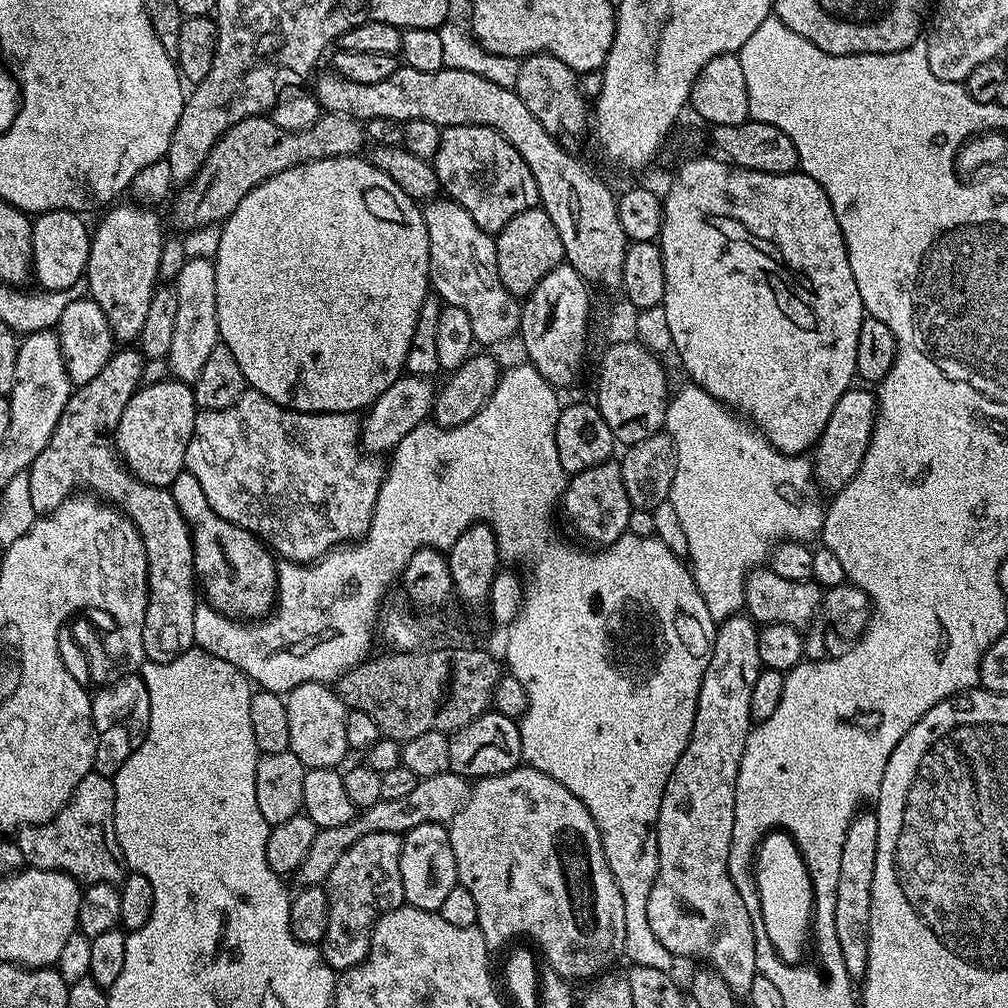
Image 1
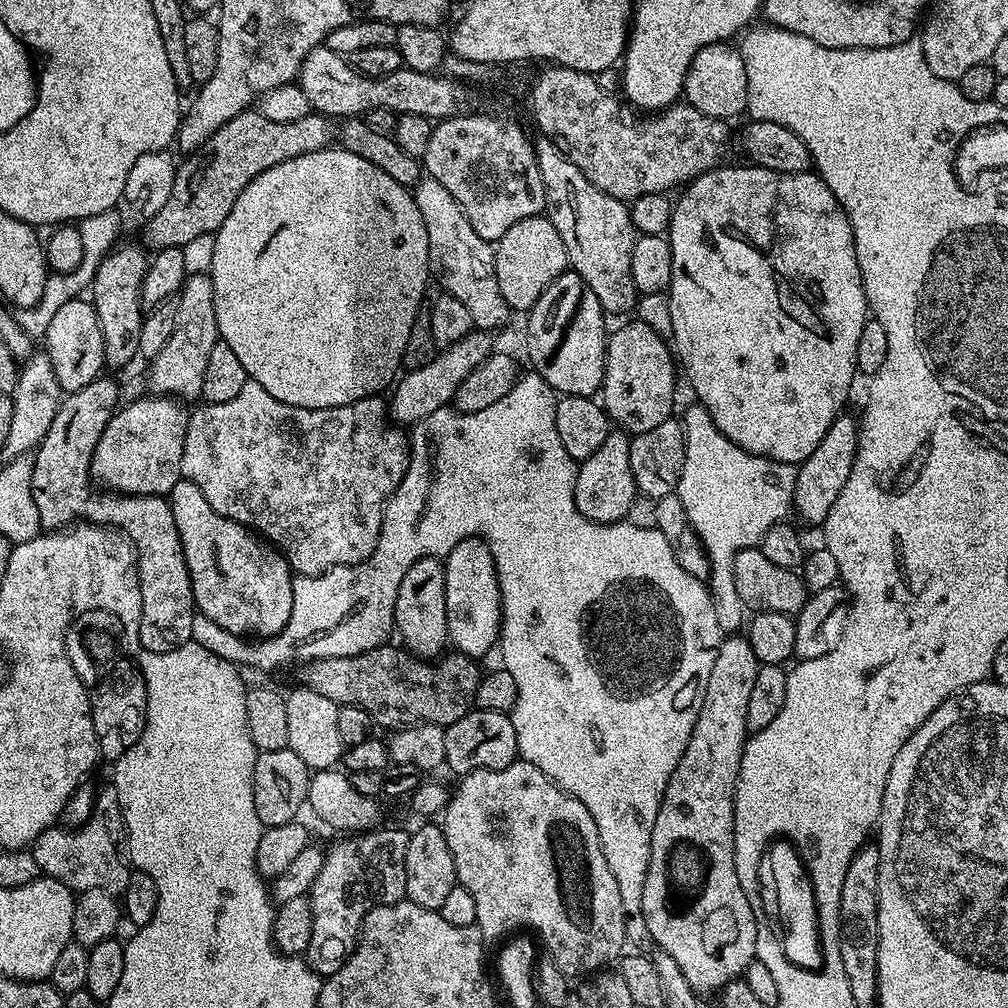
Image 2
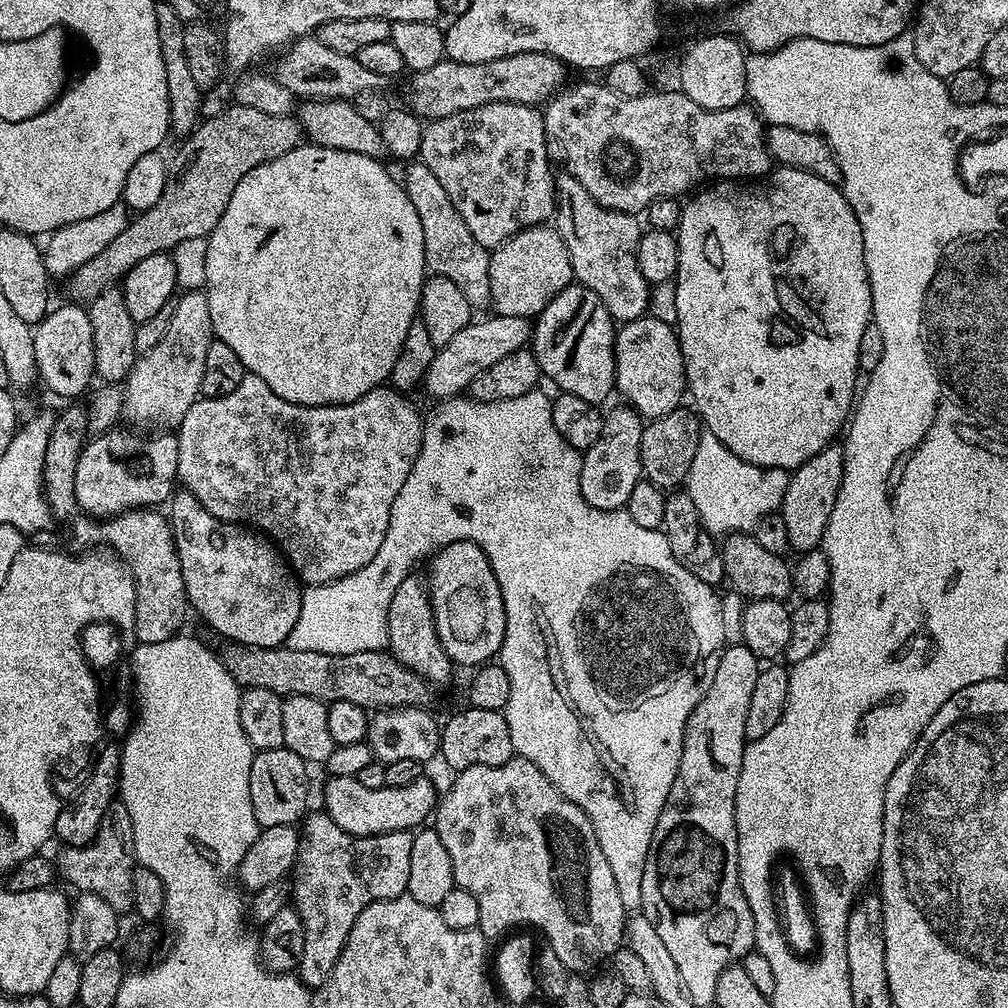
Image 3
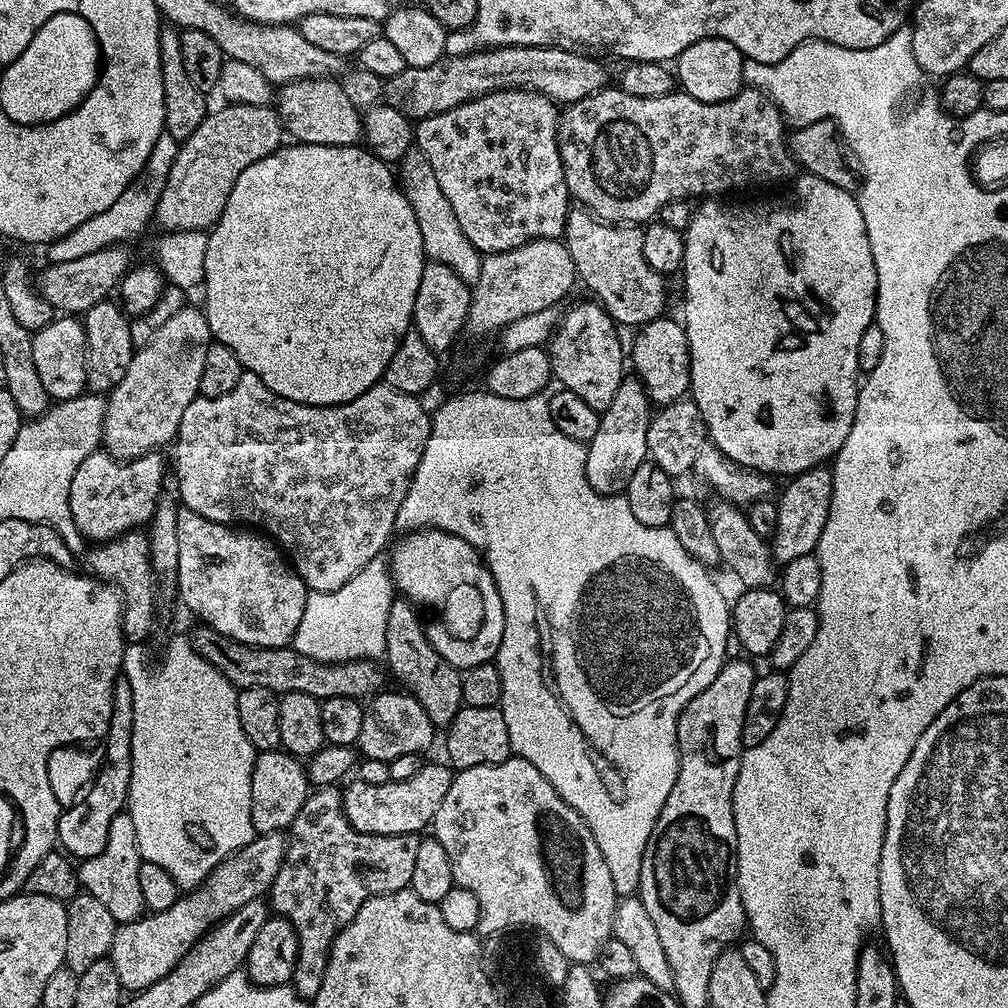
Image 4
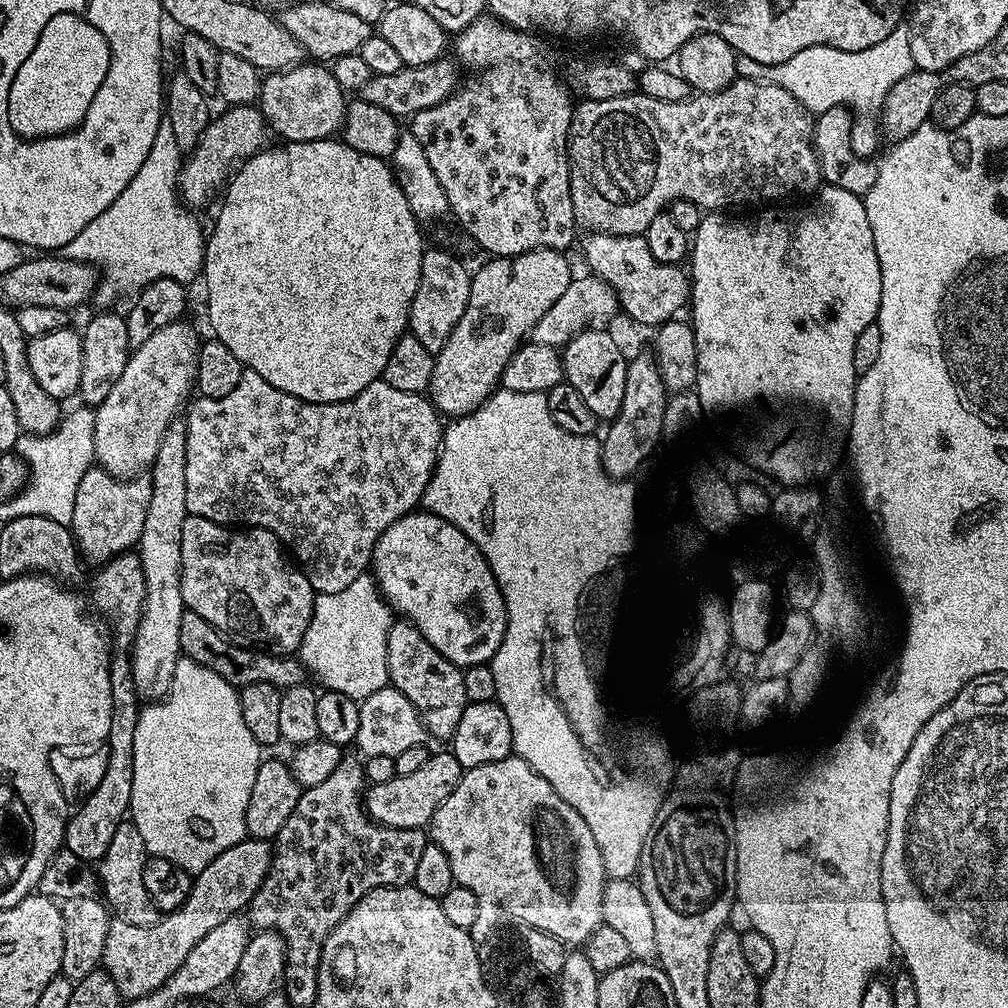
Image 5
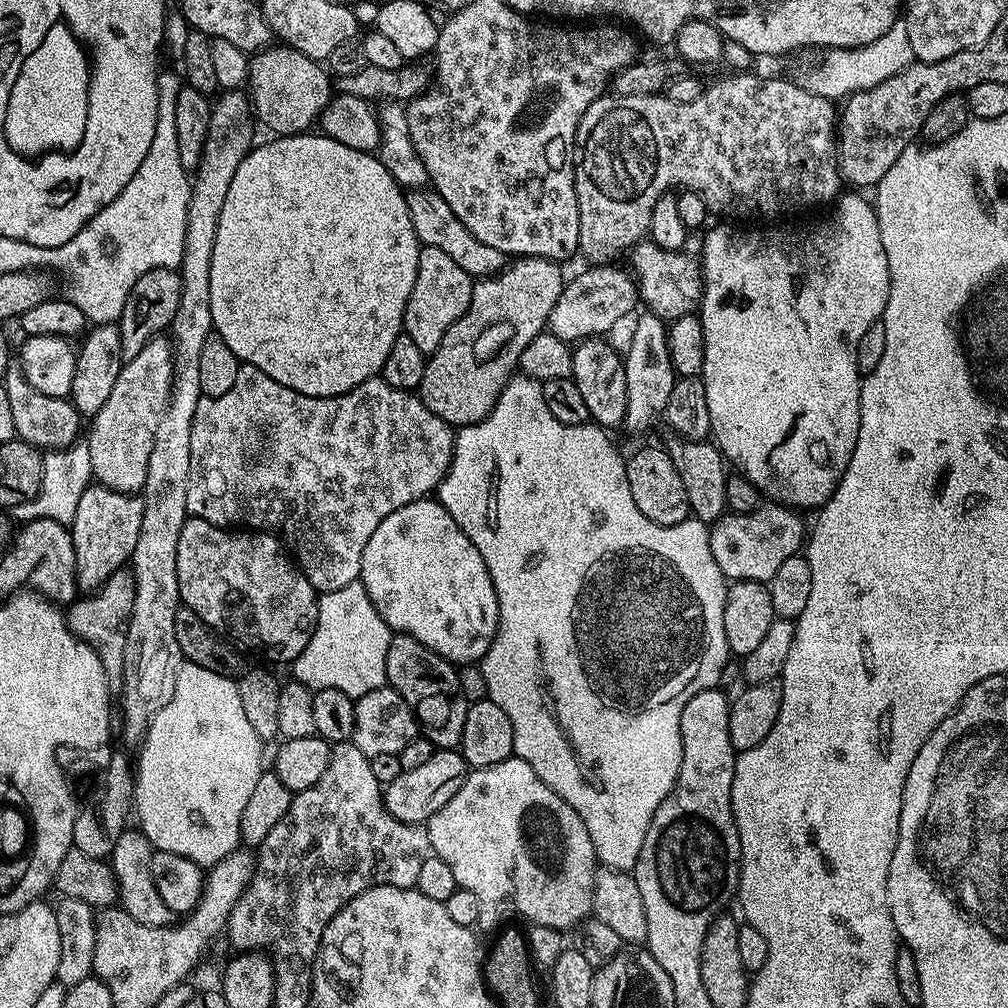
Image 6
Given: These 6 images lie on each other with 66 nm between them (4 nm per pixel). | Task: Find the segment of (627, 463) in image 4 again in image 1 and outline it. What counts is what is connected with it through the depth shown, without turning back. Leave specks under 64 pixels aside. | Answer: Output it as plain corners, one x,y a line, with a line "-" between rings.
615,459
604,464
590,466
590,470
575,473
564,487
562,512
570,523
576,527
576,532
584,540
589,540
592,546
607,546
619,536
628,532
628,523
633,507
626,494
626,486
622,482
622,470

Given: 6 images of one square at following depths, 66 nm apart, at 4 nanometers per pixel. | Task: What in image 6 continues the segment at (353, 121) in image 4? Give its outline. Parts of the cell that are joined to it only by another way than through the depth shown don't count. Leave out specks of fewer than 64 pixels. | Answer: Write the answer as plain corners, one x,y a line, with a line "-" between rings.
269,46
249,59
246,88
259,123
261,120
276,136
298,136
319,121
334,95
334,80
321,61
311,60
296,48

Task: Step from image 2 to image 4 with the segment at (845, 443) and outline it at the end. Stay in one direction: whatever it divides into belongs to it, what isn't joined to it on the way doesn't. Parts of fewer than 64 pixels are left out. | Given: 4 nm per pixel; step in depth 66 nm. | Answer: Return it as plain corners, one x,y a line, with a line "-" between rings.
821,466
799,472
787,481
784,493
778,496
778,526
776,535
771,537
770,547
773,557
781,565
794,562
794,558
811,556
818,546
818,538
822,538
822,526
826,526
826,518
830,514
830,498
832,497
831,467

